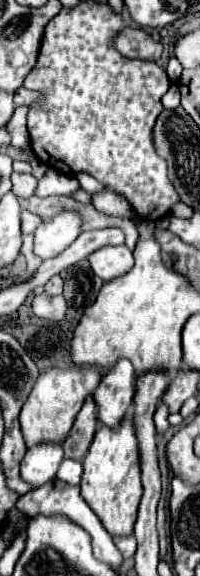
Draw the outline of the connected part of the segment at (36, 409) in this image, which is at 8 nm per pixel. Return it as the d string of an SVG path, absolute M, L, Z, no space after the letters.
M47 368L39 374L27 402L23 404L21 412L21 430L25 436L27 446L39 442L53 442L61 444L67 432L73 426L77 412L81 410L85 398L93 394L101 380L101 374L95 368Z

